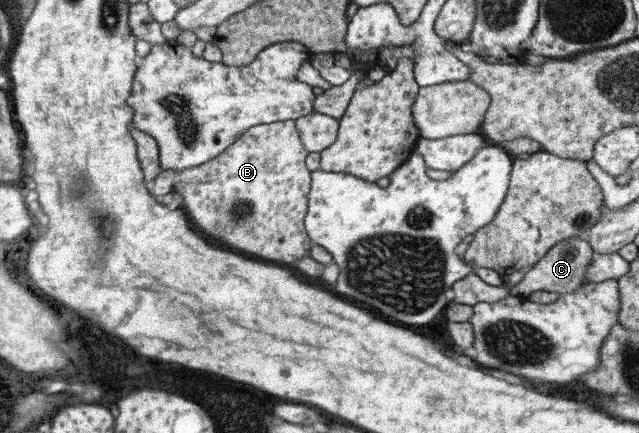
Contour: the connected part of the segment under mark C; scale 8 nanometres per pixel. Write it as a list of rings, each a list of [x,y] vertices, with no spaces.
[[[584,237],[565,238],[545,252],[545,255],[528,269],[521,281],[513,287],[509,287],[508,291],[511,295],[522,294],[525,296],[537,290],[556,292],[559,295],[573,292],[584,283],[585,269],[589,266],[593,254],[595,253],[591,251],[589,243]]]

